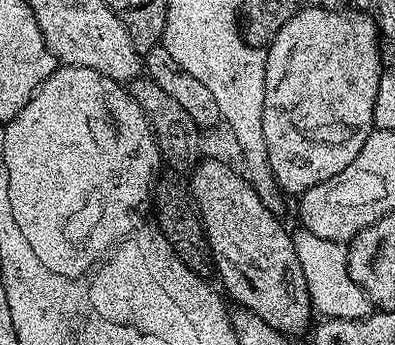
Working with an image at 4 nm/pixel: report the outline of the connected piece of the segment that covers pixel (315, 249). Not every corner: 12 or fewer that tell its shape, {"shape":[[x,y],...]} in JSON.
{"shape":[[296,230],[292,243],[313,309],[367,318],[343,243]]}

